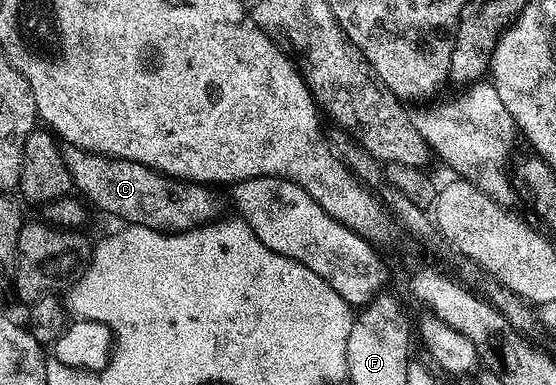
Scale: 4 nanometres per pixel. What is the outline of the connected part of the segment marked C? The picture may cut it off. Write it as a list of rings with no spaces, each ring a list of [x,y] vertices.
[[[72,146],[64,149],[64,156],[73,180],[72,187],[90,205],[93,203],[99,211],[121,220],[117,222],[138,224],[156,232],[172,234],[202,228],[205,224],[214,223],[222,215],[221,200],[213,193],[216,191],[210,185],[197,184],[194,180],[179,180],[139,162],[110,160],[107,156]]]

